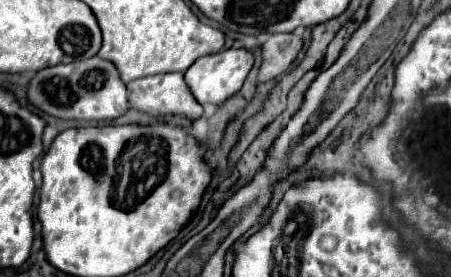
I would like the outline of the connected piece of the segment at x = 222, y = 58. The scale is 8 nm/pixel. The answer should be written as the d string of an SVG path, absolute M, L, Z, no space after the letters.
M227 48L221 50L213 56L199 58L187 72L185 72L185 82L189 82L189 90L195 96L199 104L223 104L229 96L241 90L245 76L249 74L253 66L253 54L243 48Z

